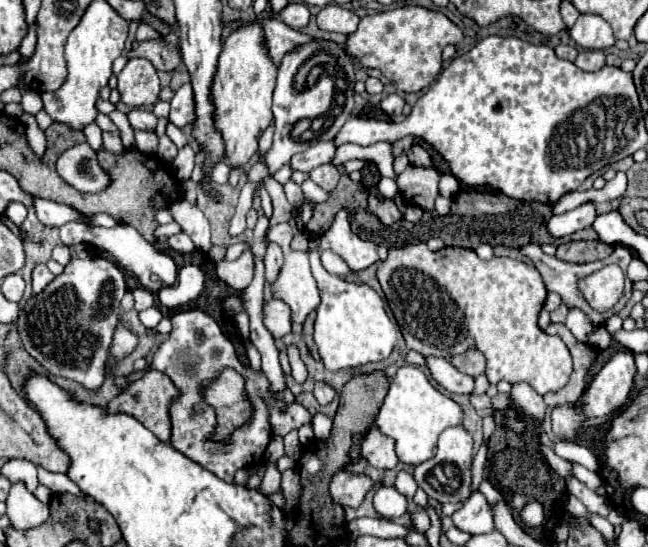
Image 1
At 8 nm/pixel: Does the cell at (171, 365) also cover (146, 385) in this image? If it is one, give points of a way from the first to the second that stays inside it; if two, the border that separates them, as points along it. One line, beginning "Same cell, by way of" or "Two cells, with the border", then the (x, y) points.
Two cells, with the border (148, 367), (159, 370), (159, 372), (169, 376), (180, 390), (179, 399), (170, 409), (172, 422), (170, 443)

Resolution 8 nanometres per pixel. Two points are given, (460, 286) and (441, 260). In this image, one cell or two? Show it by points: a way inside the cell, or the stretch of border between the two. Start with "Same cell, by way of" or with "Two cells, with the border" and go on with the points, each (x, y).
Same cell, by way of (449, 276)

